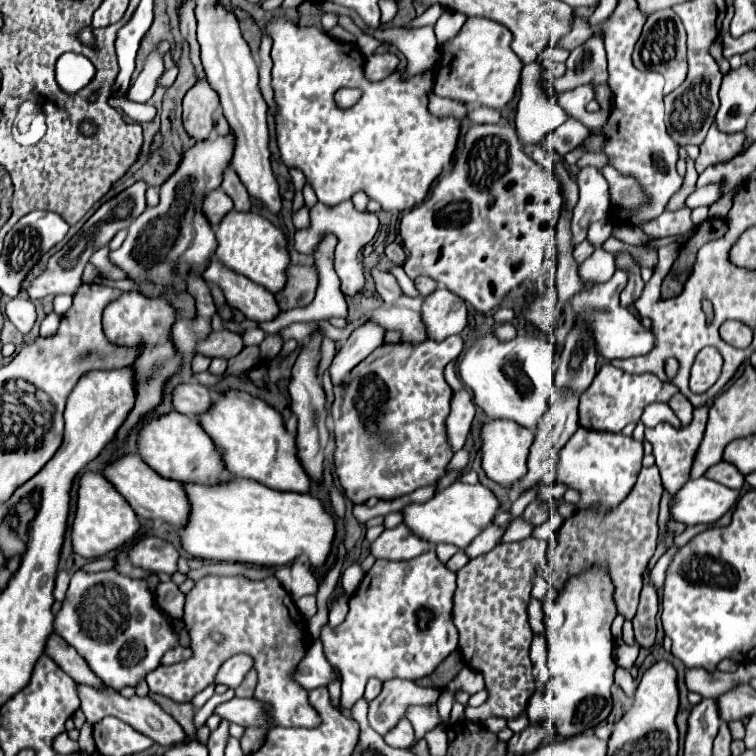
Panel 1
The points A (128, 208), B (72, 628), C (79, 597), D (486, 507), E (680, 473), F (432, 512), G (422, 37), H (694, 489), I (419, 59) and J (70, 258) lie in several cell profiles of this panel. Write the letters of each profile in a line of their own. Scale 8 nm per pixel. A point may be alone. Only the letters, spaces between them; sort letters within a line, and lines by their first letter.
A J
B C
D F
E
G I
H

